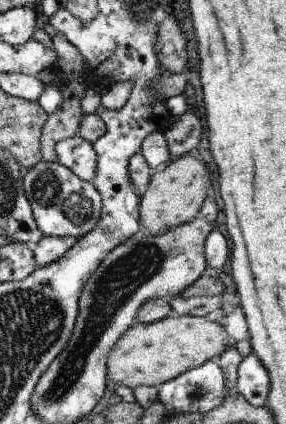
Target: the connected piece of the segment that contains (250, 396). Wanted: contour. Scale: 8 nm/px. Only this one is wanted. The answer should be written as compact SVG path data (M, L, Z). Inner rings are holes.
M250 353L240 362L237 370L237 391L252 404L265 406L266 394L270 388L270 378L266 376L264 364L258 362L258 356Z

